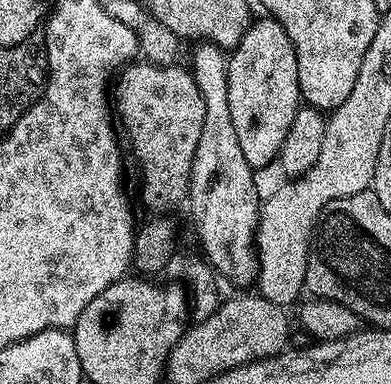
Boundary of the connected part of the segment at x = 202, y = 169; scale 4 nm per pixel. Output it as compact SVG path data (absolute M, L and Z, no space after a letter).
M198 43L189 62L201 97L204 98L204 122L200 131L199 143L196 146L195 158L192 162L192 174L189 176L188 204L197 226L197 234L203 250L204 259L220 277L229 278L237 284L252 285L257 279L258 262L256 253L256 232L260 216L261 197L255 184L255 170L243 156L239 147L238 135L235 134L234 123L231 122L230 102L227 98L228 57L224 49L217 44Z

